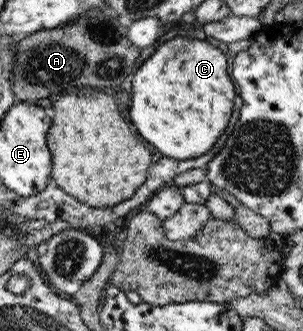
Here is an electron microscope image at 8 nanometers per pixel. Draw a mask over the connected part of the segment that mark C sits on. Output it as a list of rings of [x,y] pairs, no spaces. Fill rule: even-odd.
[[[176,37],[156,49],[140,66],[132,82],[130,117],[138,133],[156,147],[159,156],[178,161],[210,151],[230,123],[236,89],[224,53],[207,39]]]

